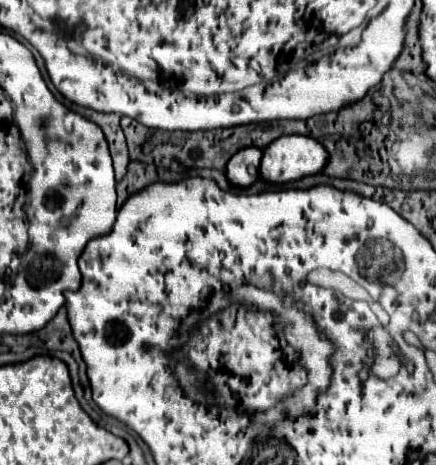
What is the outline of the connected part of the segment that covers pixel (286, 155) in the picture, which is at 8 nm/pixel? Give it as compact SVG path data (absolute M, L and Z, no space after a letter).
M286 135L274 141L270 149L264 151L260 163L260 177L266 183L288 183L304 175L322 171L326 163L326 149L318 145L312 137Z

